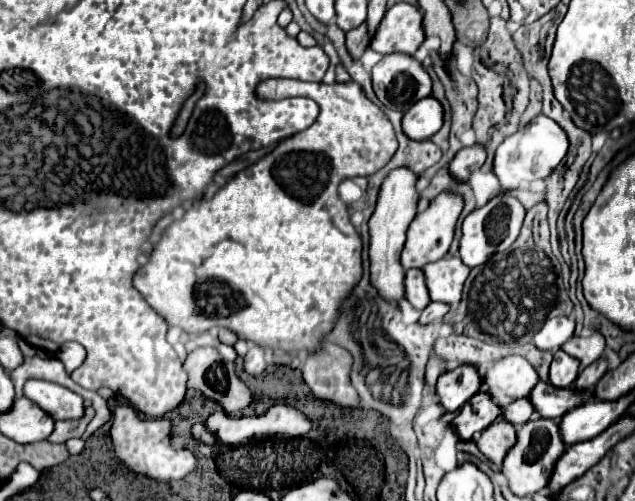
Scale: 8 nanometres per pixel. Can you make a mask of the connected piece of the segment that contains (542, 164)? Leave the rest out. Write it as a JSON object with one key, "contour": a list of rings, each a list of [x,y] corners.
{"contour":[[[538,114],[530,124],[526,124],[500,144],[500,148],[496,150],[494,174],[498,176],[504,190],[516,190],[522,182],[544,180],[562,162],[568,152],[568,146],[570,142],[564,130],[552,118]]]}

